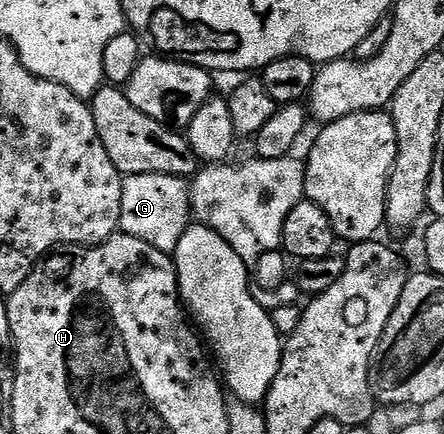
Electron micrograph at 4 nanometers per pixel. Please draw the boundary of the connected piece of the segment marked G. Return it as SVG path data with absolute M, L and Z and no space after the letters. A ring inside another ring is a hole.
M133 173L123 181L121 190L121 218L119 232L124 236L141 238L157 250L174 254L181 234L185 234L192 223L191 190L182 176L161 173Z

